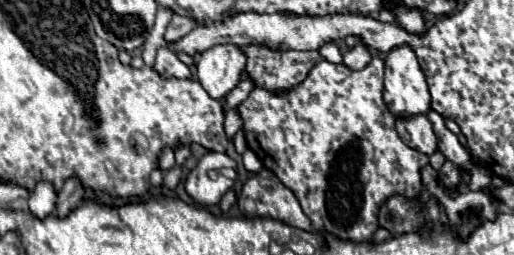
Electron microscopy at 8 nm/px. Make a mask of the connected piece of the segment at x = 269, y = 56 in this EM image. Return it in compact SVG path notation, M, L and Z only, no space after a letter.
M250 44L250 46L244 46L242 52L248 56L248 64L246 64L248 80L256 88L266 88L272 94L286 94L294 86L302 84L306 80L306 76L310 74L310 70L322 60L320 50L308 50L308 52L298 52L298 50L272 50L268 46Z

